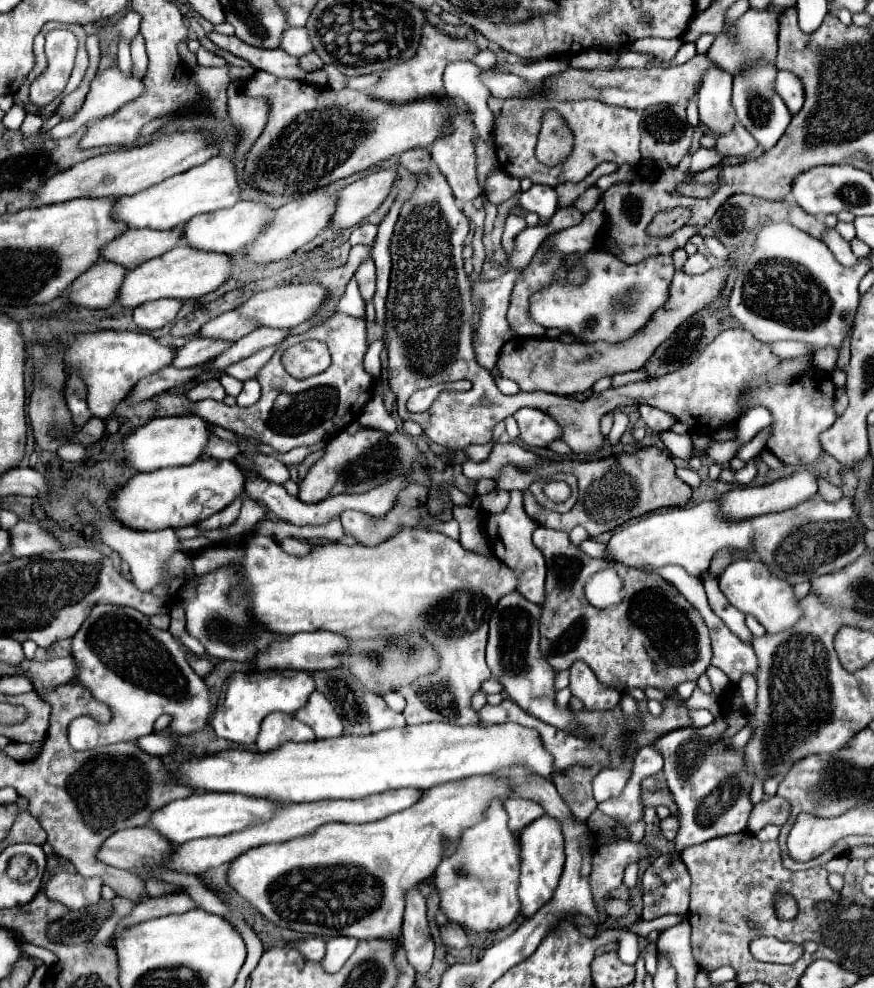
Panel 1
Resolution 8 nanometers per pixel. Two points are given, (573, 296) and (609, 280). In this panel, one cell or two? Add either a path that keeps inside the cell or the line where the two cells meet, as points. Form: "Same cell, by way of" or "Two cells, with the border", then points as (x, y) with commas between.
Same cell, by way of (592, 299)

